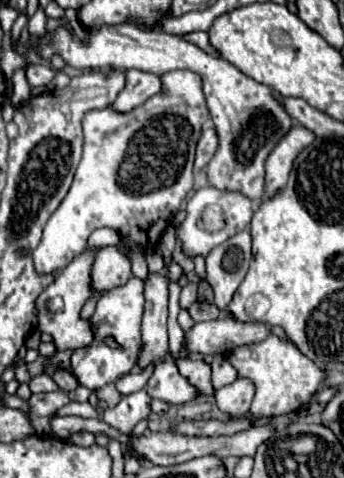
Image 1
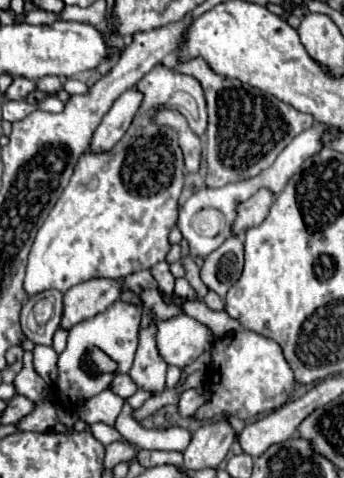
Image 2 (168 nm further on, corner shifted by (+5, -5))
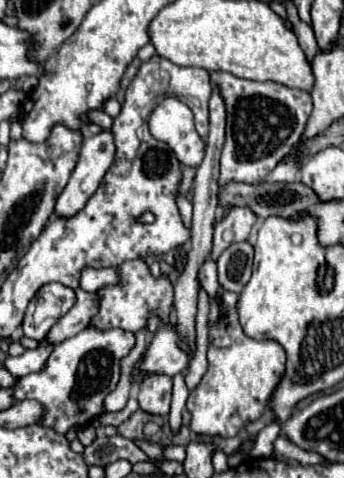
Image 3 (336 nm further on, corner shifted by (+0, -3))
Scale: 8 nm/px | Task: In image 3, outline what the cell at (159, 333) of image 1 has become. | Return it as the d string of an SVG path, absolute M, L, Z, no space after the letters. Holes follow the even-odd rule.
M145 374L139 390L139 406L149 414L169 414L171 378L165 374Z

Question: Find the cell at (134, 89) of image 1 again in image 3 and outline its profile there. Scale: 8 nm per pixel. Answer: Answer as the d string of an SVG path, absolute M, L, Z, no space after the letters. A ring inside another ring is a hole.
M103 130L83 140L83 146L79 152L79 164L71 174L69 184L65 186L65 190L57 200L57 206L55 206L57 216L69 218L83 208L83 204L97 190L101 178L111 166L113 156L115 156L115 140L111 130Z

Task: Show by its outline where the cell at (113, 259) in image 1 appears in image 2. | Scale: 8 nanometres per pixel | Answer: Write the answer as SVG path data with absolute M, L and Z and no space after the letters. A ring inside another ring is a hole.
M96 278L70 288L64 294L64 312L60 328L70 330L74 324L100 314L102 310L112 306L118 296L118 282L110 278Z

